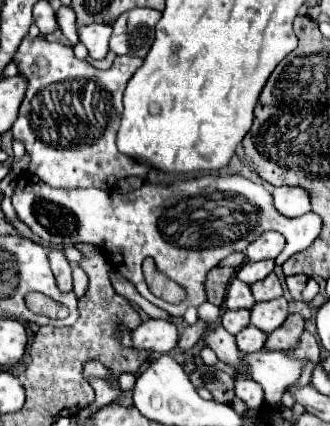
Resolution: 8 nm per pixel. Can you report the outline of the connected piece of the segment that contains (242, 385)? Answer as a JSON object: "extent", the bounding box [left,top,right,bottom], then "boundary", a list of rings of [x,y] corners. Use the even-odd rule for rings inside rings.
{"extent":[235,375,263,409],"boundary":[[[235,375],[235,395],[239,399],[243,399],[249,405],[249,409],[261,409],[263,407],[261,385],[243,377],[243,375]]]}

